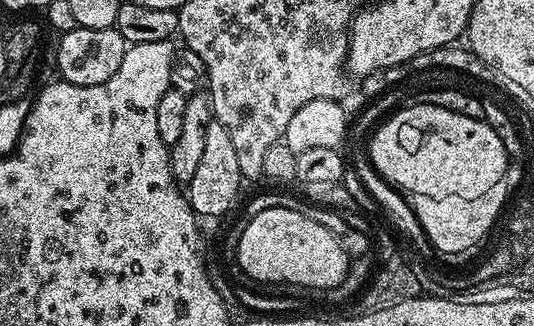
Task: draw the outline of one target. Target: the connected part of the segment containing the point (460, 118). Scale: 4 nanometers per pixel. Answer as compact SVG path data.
M409 103L393 111L371 136L371 162L397 189L412 188L412 192L432 192L432 196L452 196L452 192L476 196L508 171L502 138L487 120L466 118L466 114L454 114L442 106Z

